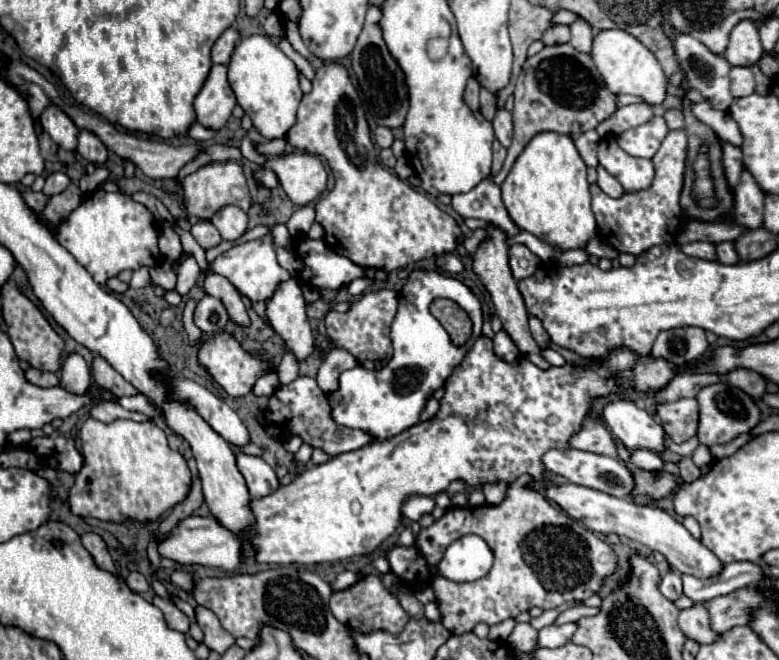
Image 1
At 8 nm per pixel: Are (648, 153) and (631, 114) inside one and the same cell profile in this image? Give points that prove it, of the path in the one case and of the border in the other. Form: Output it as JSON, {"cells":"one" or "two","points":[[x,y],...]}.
{"cells":"two","points":[[616,137],[620,133],[628,131],[628,129],[633,129],[647,123],[657,114]]}

